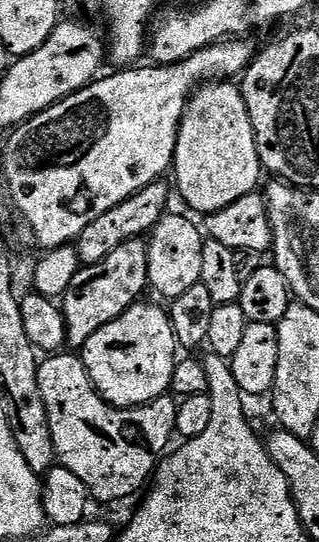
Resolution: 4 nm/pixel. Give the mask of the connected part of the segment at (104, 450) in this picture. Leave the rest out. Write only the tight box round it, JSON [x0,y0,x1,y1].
[38,353,177,503]

